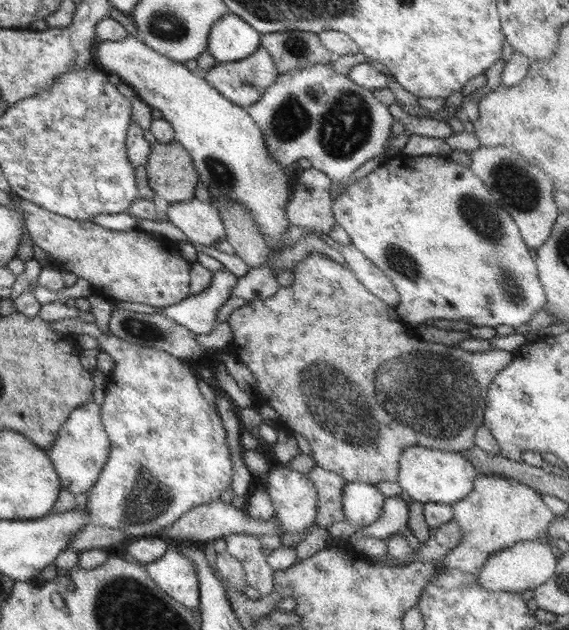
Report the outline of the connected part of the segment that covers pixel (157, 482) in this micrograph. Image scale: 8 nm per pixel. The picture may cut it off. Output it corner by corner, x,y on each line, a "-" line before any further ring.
72,317
48,323
54,332
70,334
75,338
79,334
90,334
97,338
99,348
114,359
114,369
106,377
105,397
101,404
103,427
110,439
111,451
100,478
85,494
88,522
123,530
132,539
153,537
192,508
219,500
220,494
231,486
234,474
226,441
228,434
219,413
200,392
192,367
167,352
144,348
112,334
108,336
94,323

